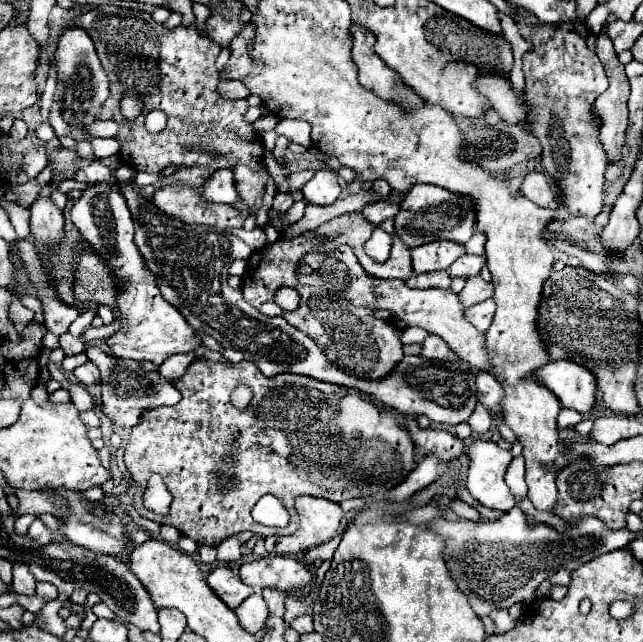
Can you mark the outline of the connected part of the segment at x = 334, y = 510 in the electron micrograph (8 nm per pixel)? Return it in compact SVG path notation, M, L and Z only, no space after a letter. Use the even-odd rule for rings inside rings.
M297 496L295 498L295 510L299 514L299 528L295 534L289 536L267 536L263 538L263 546L269 554L279 554L279 556L289 556L289 554L303 554L327 540L331 540L343 520L343 510L337 502L331 502L327 498L317 498L317 496Z

